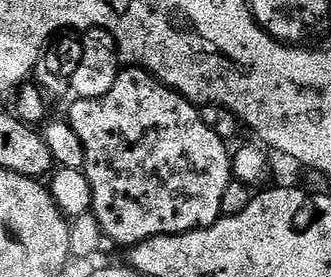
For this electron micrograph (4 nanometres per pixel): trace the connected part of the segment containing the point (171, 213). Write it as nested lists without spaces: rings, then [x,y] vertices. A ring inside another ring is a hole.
[[[140,68],[122,69],[111,90],[98,99],[77,98],[74,103],[67,121],[82,141],[84,171],[91,184],[91,213],[108,241],[110,238],[124,248],[132,248],[155,236],[205,230],[222,217],[223,192],[235,178],[231,150],[203,124],[194,103]],[[113,206],[121,218],[113,218]]]

